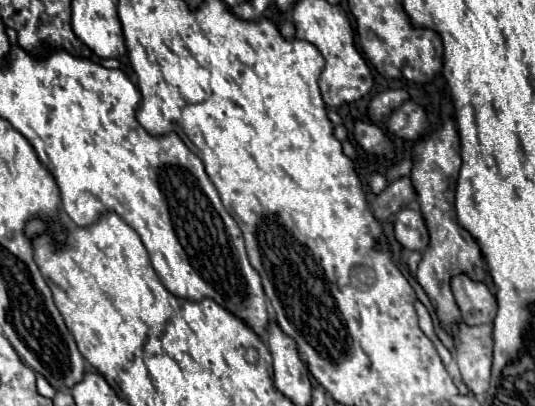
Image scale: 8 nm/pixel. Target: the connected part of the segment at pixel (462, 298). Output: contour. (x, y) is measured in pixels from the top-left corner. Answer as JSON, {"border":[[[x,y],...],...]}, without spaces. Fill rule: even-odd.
{"border":[[[457,274],[451,278],[451,290],[465,324],[475,326],[495,318],[497,302],[483,282],[473,282],[467,274]]]}

